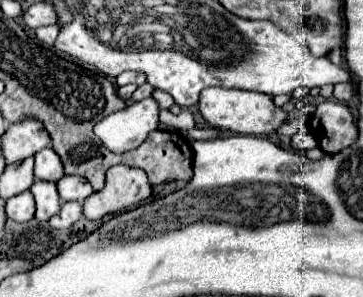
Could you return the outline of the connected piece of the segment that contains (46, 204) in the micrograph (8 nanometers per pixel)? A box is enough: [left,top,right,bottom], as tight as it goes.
[31,180,61,220]

